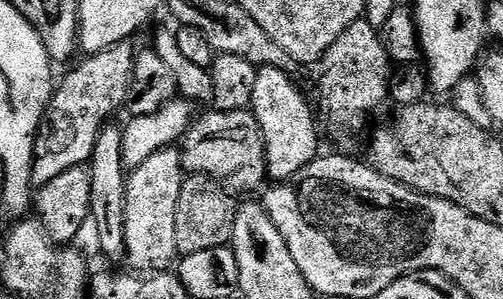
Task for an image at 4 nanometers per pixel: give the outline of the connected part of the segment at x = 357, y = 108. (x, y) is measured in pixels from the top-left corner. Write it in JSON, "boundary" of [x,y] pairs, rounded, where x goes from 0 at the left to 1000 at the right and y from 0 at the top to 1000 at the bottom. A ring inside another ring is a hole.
{"boundary":[[[716,67],[694,80],[694,94],[686,94],[686,107],[678,107],[678,120],[670,120],[670,137],[662,144],[662,161],[654,161],[654,174],[646,174],[646,187],[634,211],[630,211],[630,237],[634,234],[634,355],[632,365],[638,371],[642,365],[642,381],[650,391],[650,408],[666,435],[714,435],[730,408],[730,391],[751,361],[753,351],[763,338],[765,344],[773,328],[773,291],[777,281],[777,237],[781,231],[781,211],[773,184],[769,184],[769,167],[761,157],[761,134],[755,104],[744,100],[742,90],[726,67]]]}

